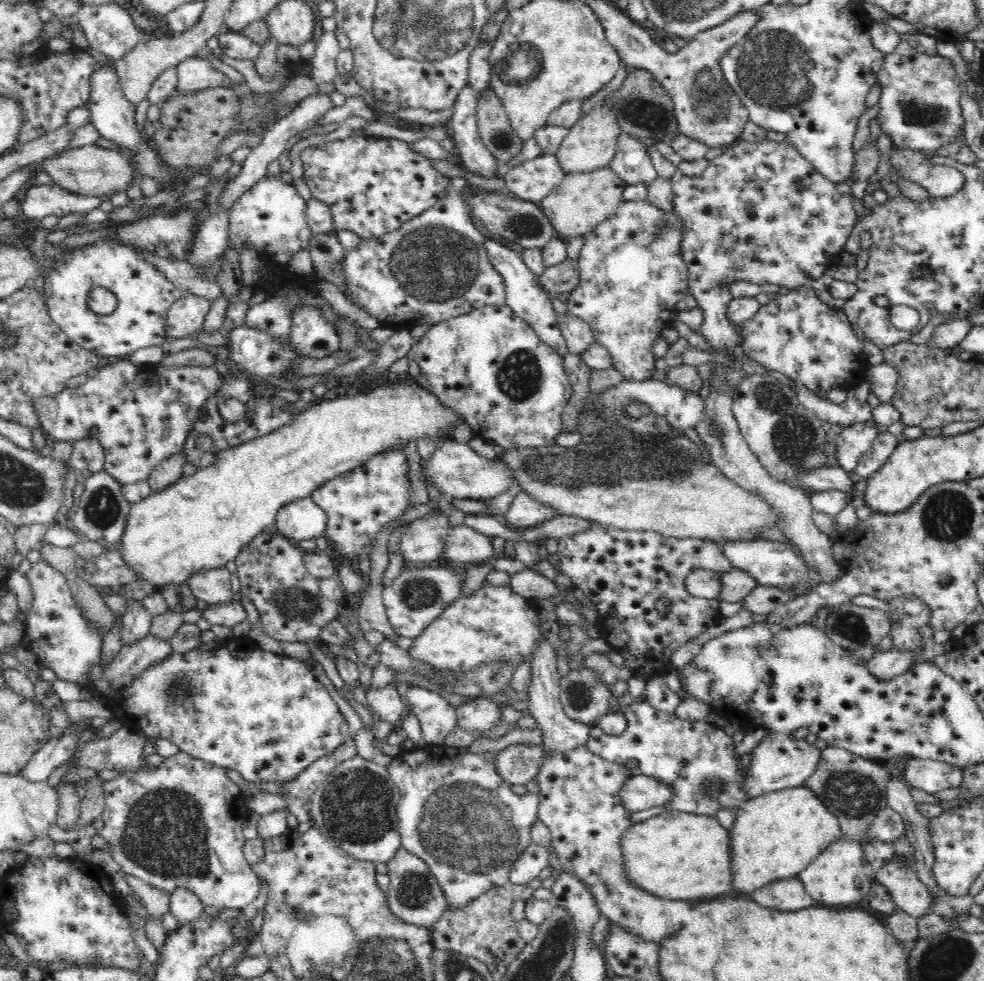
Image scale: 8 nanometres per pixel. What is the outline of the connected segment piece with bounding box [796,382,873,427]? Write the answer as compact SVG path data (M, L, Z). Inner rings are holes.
M863 382L858 387L851 390L847 399L835 404L826 397L820 397L818 393L806 389L806 387L796 386L799 403L806 409L815 412L816 416L823 422L841 424L849 427L856 423L865 423L872 419L872 406L868 404L871 388L868 383Z

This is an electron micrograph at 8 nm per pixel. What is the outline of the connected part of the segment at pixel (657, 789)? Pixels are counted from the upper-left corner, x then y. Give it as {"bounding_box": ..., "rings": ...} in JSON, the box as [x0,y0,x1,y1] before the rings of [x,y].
{"bounding_box":[620,775,675,812],"rings":[[[634,775],[628,778],[620,790],[620,801],[629,812],[640,812],[660,806],[673,798],[675,790],[667,782],[645,775]]]}

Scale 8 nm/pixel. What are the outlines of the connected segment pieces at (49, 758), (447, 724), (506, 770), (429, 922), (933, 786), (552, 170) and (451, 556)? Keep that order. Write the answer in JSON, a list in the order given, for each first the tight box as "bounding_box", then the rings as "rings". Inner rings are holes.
[{"bounding_box":[20,727,78,781],"rings":[[[69,727],[61,738],[48,740],[45,746],[27,762],[20,774],[28,781],[46,781],[58,766],[72,758],[76,744],[78,737],[73,728]]]},{"bounding_box":[408,686,457,743],"rings":[[[408,686],[408,704],[418,717],[424,742],[441,743],[457,727],[456,707],[436,691]]]},{"bounding_box":[496,744,542,785],"rings":[[[511,744],[496,756],[496,771],[508,783],[523,785],[538,774],[542,756],[538,744]]]},{"bounding_box":[386,846,448,928],"rings":[[[400,846],[396,853],[395,858],[387,863],[387,875],[390,879],[386,896],[388,907],[404,922],[414,923],[422,928],[433,928],[436,921],[448,910],[444,891],[425,861],[410,853],[404,846]]]},{"bounding_box":[902,756,962,794],"rings":[[[906,756],[902,762],[904,781],[911,788],[934,794],[946,788],[960,787],[962,769],[942,761]]]},{"bounding_box":[506,154,566,204],"rings":[[[540,154],[535,160],[519,163],[506,174],[507,192],[522,201],[540,204],[566,176],[556,156]]]},{"bounding_box":[444,525,495,566],"rings":[[[468,525],[452,526],[447,536],[444,557],[448,561],[463,562],[466,566],[488,563],[495,556],[490,539]]]}]

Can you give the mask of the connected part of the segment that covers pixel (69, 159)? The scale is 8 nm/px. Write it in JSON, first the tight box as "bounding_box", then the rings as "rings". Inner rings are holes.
{"bounding_box":[42,144,134,197],"rings":[[[96,144],[68,149],[50,156],[42,162],[42,168],[54,179],[56,185],[84,197],[100,197],[103,194],[125,191],[134,176],[132,166],[122,152],[108,150]]]}

